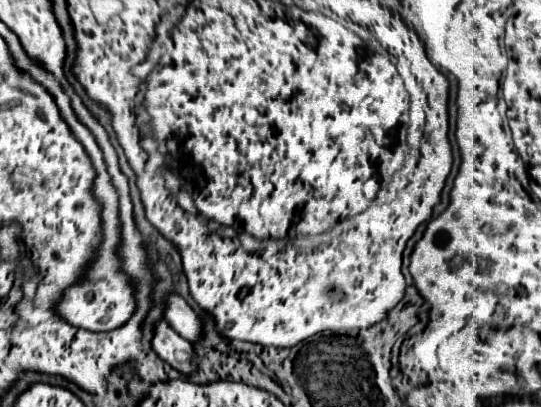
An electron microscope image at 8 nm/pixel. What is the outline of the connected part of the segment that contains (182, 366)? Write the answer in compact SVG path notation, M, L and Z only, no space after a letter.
M156 321L152 349L182 373L192 373L192 369L196 369L196 357L192 357L190 341L182 339L176 331L172 331L166 321Z

